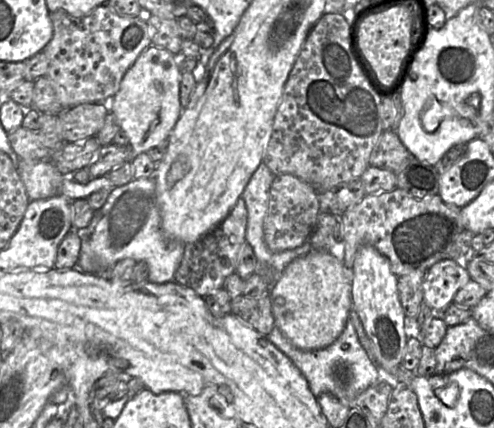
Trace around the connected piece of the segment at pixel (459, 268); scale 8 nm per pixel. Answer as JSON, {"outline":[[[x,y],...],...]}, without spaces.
{"outline":[[[443,259],[426,271],[423,280],[423,302],[436,313],[453,303],[454,296],[471,280],[463,262]]]}

